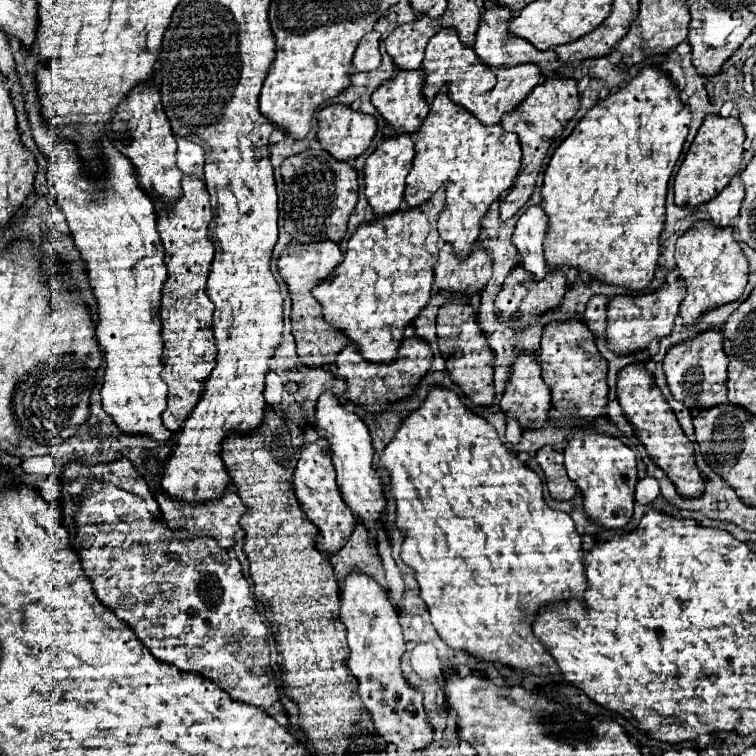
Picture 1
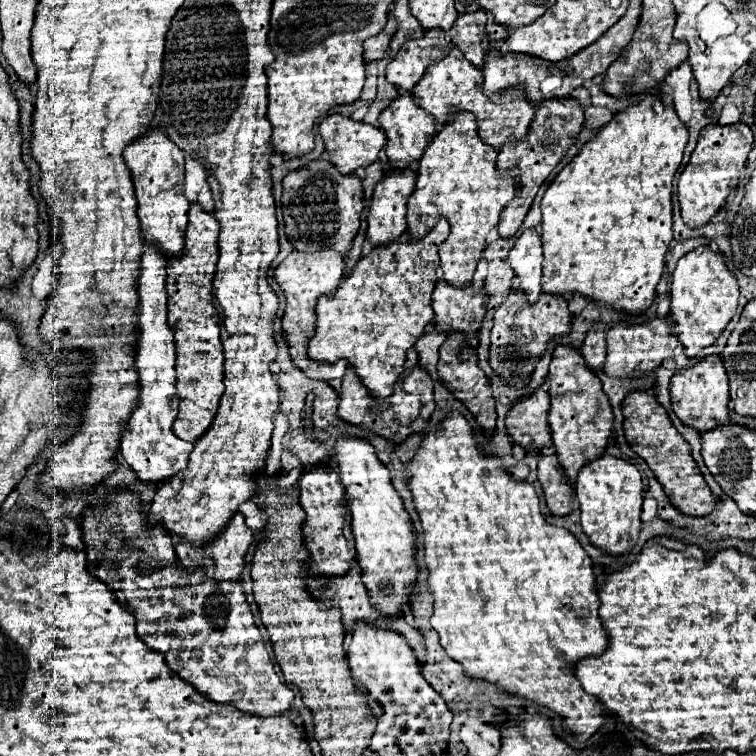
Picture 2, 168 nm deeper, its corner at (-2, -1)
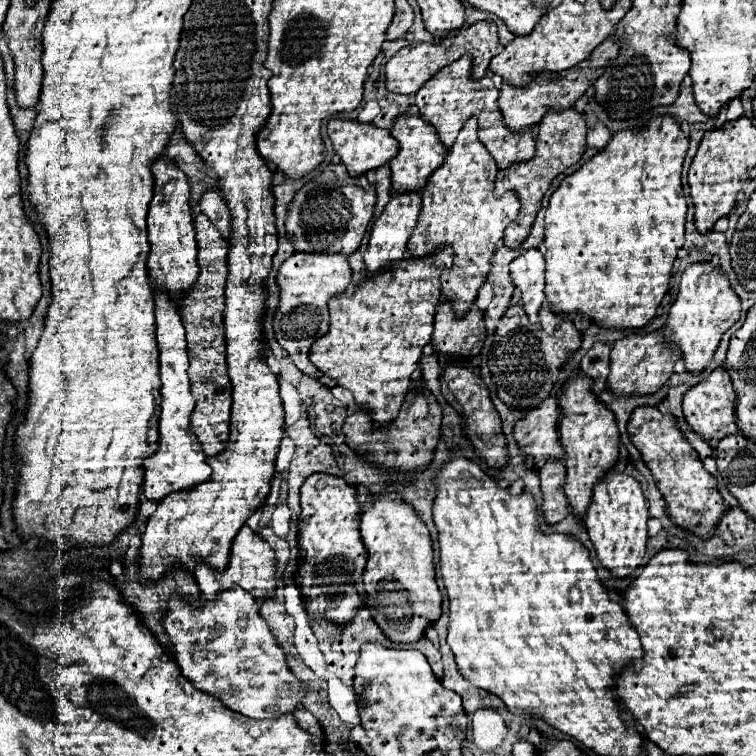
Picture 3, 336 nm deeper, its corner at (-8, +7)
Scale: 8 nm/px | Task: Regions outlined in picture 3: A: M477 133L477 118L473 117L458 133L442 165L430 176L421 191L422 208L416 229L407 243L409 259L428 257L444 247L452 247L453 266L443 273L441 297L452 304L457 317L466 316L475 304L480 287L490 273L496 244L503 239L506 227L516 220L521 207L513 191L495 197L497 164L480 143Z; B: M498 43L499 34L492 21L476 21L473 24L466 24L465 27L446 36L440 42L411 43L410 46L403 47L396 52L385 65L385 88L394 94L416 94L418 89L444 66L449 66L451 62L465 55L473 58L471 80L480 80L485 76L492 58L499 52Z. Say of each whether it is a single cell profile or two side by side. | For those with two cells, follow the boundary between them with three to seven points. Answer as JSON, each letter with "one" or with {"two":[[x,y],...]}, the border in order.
{"A":"one","B":"one"}

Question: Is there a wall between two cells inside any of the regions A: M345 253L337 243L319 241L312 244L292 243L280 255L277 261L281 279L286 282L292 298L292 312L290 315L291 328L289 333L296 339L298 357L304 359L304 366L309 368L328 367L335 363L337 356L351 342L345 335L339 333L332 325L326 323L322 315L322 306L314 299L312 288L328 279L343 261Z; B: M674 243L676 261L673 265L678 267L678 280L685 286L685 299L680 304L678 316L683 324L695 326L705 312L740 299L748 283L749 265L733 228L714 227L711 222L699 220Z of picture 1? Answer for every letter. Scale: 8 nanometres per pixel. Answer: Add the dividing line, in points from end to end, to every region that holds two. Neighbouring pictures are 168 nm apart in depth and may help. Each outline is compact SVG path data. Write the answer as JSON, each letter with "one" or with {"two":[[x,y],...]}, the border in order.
{"A":"one","B":"one"}

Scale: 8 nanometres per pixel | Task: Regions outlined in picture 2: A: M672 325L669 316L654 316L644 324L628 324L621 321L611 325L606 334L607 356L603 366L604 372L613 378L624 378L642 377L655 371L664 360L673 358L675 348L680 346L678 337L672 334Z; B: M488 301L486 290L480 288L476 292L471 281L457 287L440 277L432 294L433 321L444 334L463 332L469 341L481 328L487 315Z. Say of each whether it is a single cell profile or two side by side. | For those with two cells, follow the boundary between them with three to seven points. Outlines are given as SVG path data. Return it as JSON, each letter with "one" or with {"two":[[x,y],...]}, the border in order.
{"A":"one","B":"one"}

